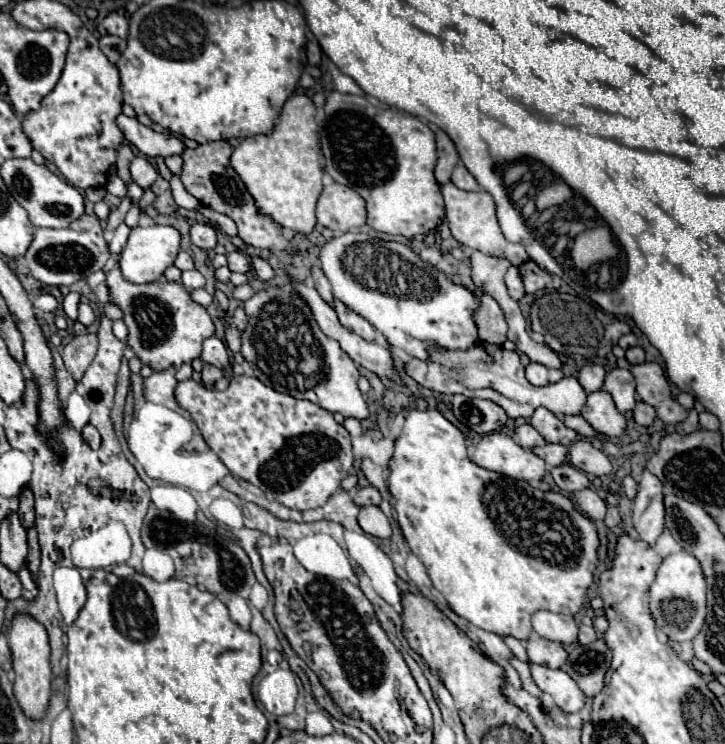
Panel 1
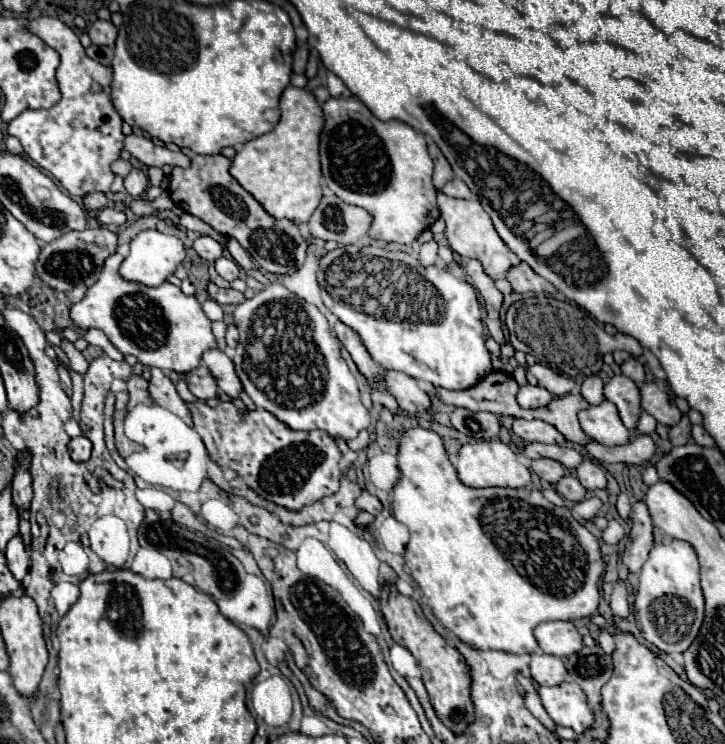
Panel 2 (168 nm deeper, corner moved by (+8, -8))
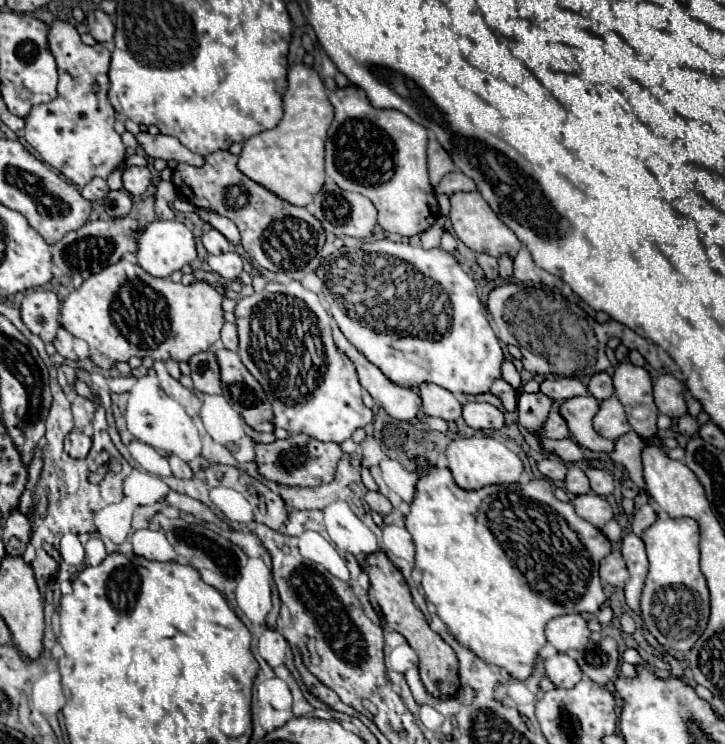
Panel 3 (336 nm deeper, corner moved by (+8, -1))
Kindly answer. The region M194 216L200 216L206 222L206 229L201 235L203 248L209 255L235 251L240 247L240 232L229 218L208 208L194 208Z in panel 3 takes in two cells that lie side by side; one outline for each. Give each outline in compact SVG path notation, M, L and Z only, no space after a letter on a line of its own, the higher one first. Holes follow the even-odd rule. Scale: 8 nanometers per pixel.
M195 207L194 216L200 216L206 222L204 226L218 230L231 244L240 247L240 232L232 220L208 208Z
M211 227L204 229L203 235L201 235L201 243L209 255L237 250L237 246L231 244L221 232Z

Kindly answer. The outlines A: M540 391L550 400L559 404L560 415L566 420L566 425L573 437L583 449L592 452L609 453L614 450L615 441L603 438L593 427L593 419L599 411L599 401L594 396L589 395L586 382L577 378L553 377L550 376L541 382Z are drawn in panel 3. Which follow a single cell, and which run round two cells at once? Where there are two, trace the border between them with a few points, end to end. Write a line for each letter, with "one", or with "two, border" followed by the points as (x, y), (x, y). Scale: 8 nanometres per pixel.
A: two, border (588, 395), (570, 397), (559, 404)

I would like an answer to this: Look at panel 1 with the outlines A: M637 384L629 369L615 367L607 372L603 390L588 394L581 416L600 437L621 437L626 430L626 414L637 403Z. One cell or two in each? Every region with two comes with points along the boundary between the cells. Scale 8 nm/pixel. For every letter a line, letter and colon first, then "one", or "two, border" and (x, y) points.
A: two, border (602, 390), (611, 397), (615, 406), (624, 413)

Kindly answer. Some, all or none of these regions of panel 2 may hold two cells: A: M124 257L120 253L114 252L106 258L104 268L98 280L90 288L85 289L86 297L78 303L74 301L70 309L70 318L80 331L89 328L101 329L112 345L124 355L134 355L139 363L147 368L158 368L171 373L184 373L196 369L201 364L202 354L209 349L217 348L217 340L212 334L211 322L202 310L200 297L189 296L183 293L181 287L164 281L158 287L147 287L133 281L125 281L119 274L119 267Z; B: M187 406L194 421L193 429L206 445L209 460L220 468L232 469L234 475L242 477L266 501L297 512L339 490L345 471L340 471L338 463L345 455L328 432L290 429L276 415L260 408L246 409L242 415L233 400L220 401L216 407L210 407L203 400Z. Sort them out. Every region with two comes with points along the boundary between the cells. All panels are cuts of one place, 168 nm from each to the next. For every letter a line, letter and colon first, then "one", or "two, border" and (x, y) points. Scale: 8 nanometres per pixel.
A: one
B: one

